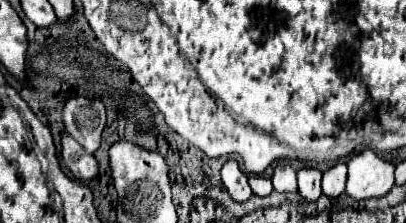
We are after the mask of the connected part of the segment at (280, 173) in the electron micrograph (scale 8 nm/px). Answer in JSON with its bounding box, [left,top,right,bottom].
[272,163,298,193]

